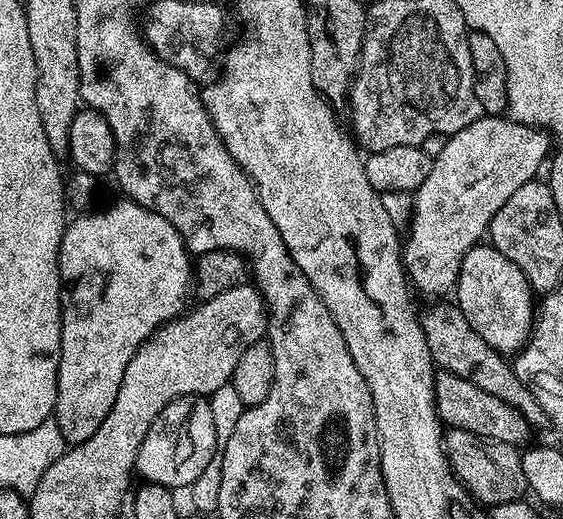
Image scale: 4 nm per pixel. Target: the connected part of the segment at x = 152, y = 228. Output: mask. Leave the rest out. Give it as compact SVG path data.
M123 199L109 209L97 213L84 211L64 226L60 244L60 366L54 420L69 446L82 443L102 427L102 419L110 415L126 363L134 359L138 347L148 340L166 321L174 321L185 312L188 292L194 289L194 261L184 246L182 235L162 215L142 207L131 199Z

